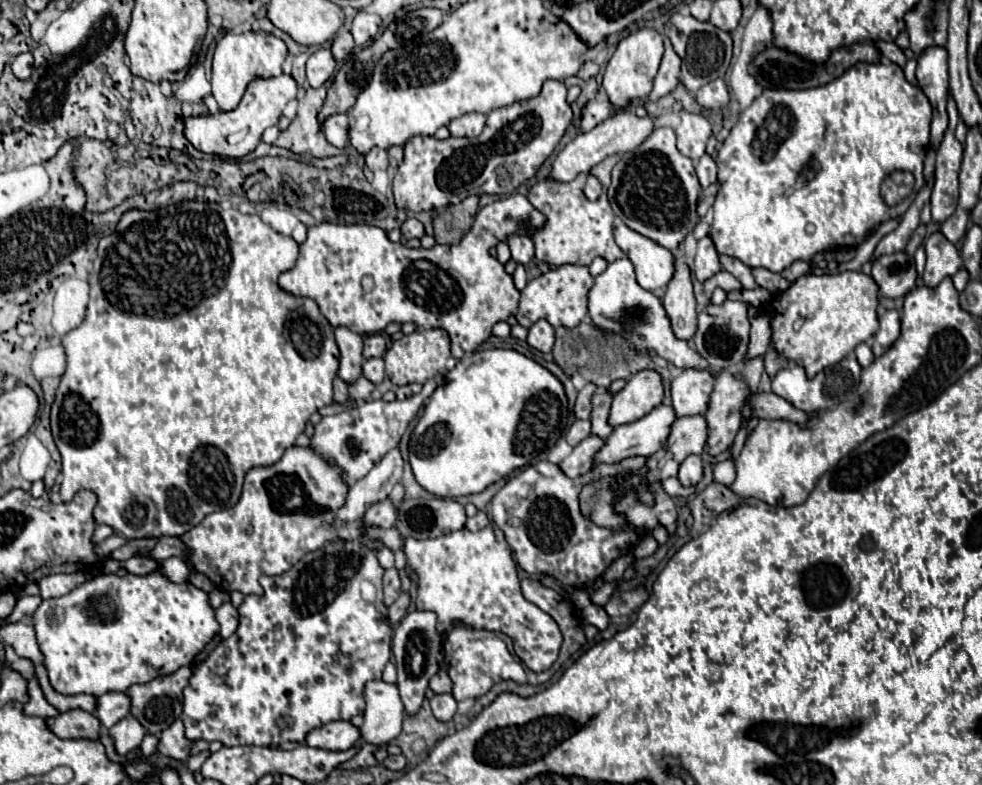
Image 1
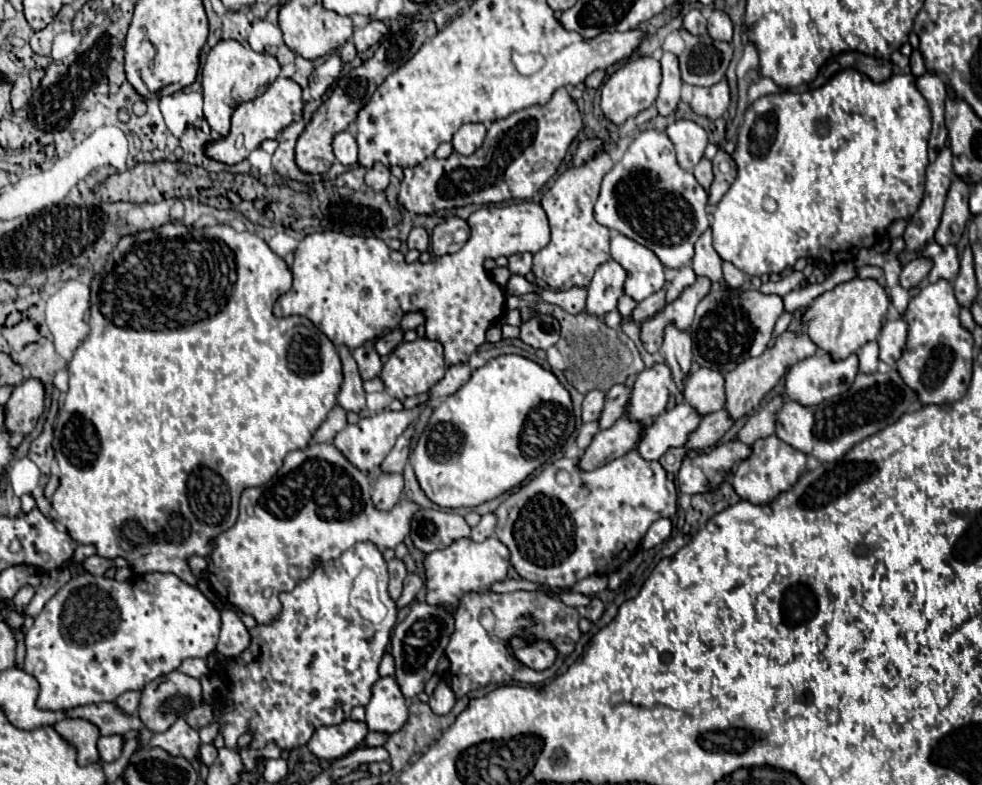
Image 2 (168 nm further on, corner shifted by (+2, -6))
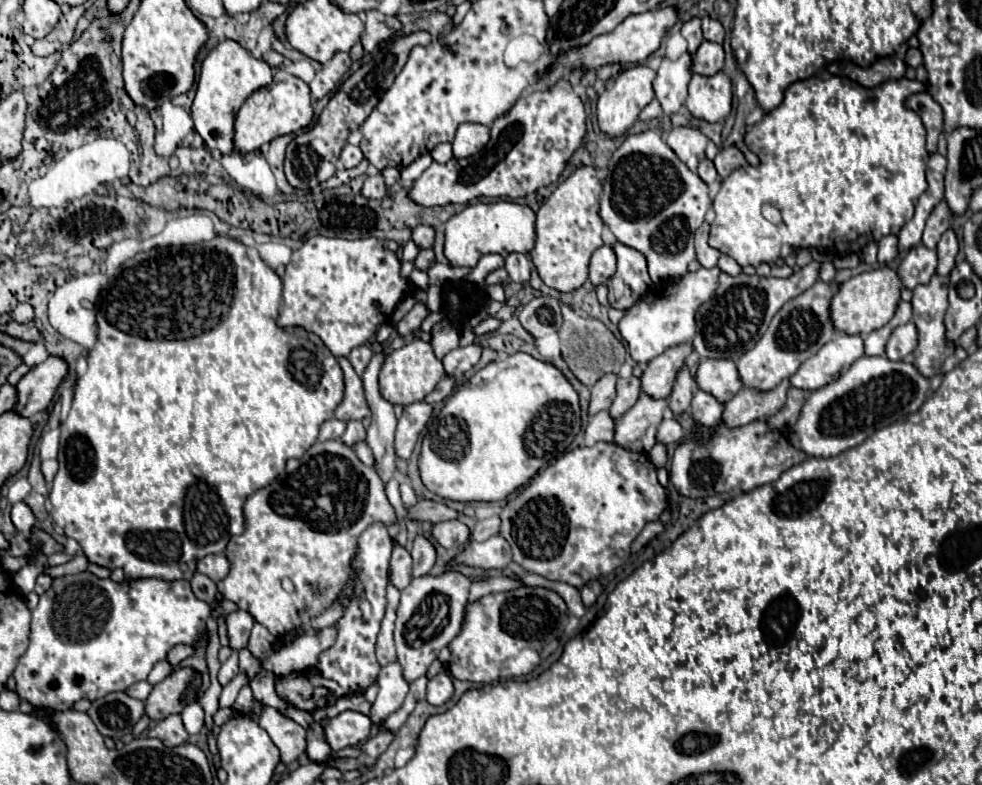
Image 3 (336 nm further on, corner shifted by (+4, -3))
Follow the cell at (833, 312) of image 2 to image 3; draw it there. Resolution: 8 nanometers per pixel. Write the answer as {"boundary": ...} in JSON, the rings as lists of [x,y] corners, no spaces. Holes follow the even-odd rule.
{"boundary":[[[877,268],[871,272],[857,274],[843,282],[837,290],[837,294],[831,298],[831,320],[833,328],[837,332],[845,334],[855,334],[855,336],[865,336],[881,326],[885,326],[897,308],[899,302],[899,292],[901,292],[901,282],[897,272],[891,268]]]}

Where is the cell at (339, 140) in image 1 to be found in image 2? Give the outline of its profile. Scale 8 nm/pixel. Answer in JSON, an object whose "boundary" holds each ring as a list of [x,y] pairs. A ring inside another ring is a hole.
{"boundary":[[[343,131],[341,135],[335,135],[333,139],[333,151],[339,163],[343,163],[345,167],[357,165],[357,143],[351,137],[351,133]]]}

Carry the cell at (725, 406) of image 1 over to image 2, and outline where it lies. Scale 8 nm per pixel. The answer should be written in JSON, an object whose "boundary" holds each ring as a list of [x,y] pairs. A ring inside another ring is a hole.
{"boundary":[[[787,329],[777,337],[775,345],[767,347],[759,357],[739,363],[733,371],[729,371],[725,375],[725,393],[727,393],[725,409],[729,411],[729,415],[733,415],[733,419],[741,419],[743,415],[757,409],[765,401],[765,397],[777,387],[777,383],[783,379],[783,375],[789,367],[793,367],[795,363],[815,355],[817,351],[819,351],[819,347],[809,339],[807,331],[793,333]]]}

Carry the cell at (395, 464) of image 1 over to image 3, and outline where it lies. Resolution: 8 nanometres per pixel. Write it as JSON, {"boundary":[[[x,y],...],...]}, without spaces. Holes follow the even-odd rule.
{"boundary":[[[415,402],[405,406],[403,416],[397,422],[397,432],[395,432],[395,454],[401,460],[407,460],[419,440],[421,430],[425,428],[429,416],[431,416],[431,406],[425,402]]]}

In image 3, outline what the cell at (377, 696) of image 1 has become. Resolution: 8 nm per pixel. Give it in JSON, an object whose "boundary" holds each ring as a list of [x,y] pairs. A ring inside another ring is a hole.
{"boundary":[[[397,662],[381,668],[377,684],[379,684],[379,694],[369,712],[373,724],[381,724],[389,714],[397,712],[409,690],[409,684],[405,682],[401,666]]]}

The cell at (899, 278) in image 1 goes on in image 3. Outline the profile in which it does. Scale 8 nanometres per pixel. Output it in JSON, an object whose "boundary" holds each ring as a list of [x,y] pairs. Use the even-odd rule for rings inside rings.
{"boundary":[[[923,244],[911,248],[899,266],[899,278],[903,288],[913,290],[917,284],[927,284],[935,274],[937,254]]]}

